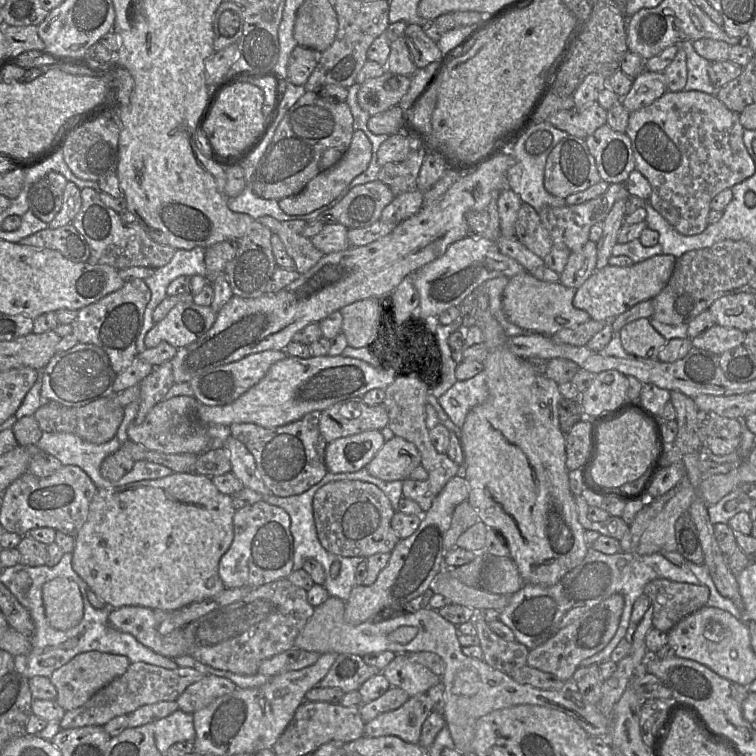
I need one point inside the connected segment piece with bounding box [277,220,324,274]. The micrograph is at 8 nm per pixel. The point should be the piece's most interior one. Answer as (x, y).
(305, 255)

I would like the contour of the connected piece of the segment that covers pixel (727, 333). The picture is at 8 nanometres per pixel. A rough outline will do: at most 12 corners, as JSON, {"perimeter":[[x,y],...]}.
{"perimeter":[[715,324],[691,339],[720,356],[743,344],[745,332]]}

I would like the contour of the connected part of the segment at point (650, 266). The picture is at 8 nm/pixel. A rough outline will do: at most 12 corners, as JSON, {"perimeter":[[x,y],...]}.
{"perimeter":[[676,258],[605,266],[572,300],[590,319],[611,321],[653,300]]}

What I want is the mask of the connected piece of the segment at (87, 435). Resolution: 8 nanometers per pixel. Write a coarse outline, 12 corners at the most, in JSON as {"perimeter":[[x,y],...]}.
{"perimeter":[[113,397],[82,407],[46,402],[34,417],[43,432],[103,444],[125,408]]}

